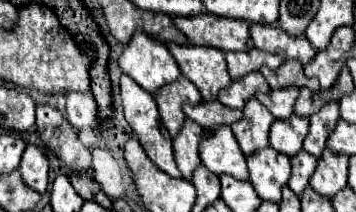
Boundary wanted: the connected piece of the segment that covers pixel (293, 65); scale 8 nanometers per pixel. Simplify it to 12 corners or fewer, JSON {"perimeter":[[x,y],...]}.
{"perimeter":[[286,60],[278,70],[260,70],[272,90],[288,86],[318,92],[316,78],[306,78],[302,64]]}

